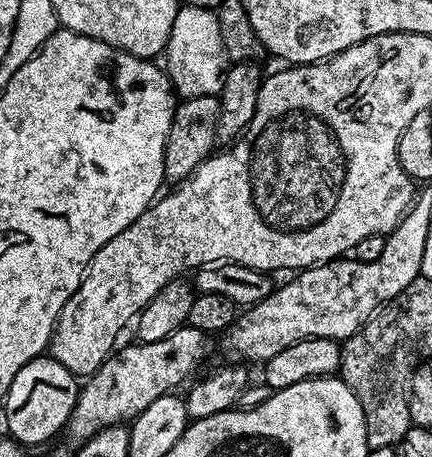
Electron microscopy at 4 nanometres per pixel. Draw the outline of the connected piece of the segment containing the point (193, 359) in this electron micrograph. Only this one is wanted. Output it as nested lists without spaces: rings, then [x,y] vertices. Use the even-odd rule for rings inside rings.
[[[185,325],[162,337],[162,341],[132,341],[129,347],[121,346],[113,350],[107,361],[83,380],[72,416],[68,419],[66,435],[75,441],[89,439],[102,429],[135,419],[142,409],[146,409],[146,405],[158,401],[158,397],[173,394],[177,390],[176,386],[191,371],[199,369],[208,351],[208,343],[204,339],[207,339],[205,332]]]

